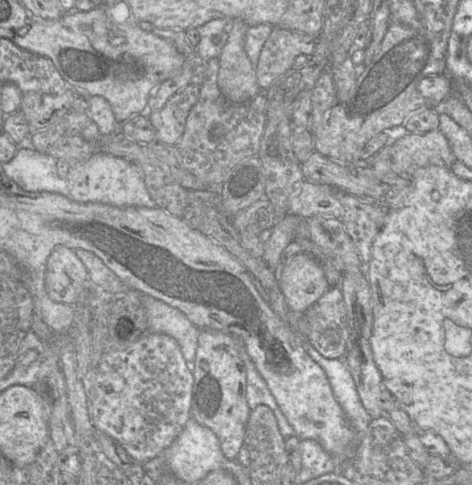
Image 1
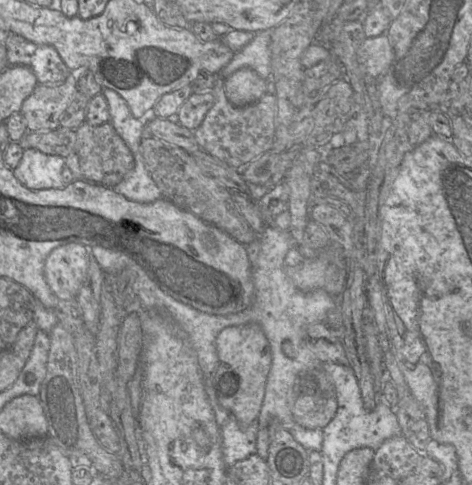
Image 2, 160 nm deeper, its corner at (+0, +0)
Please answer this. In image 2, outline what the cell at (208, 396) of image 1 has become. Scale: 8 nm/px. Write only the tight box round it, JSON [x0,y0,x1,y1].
[212,324,272,426]

